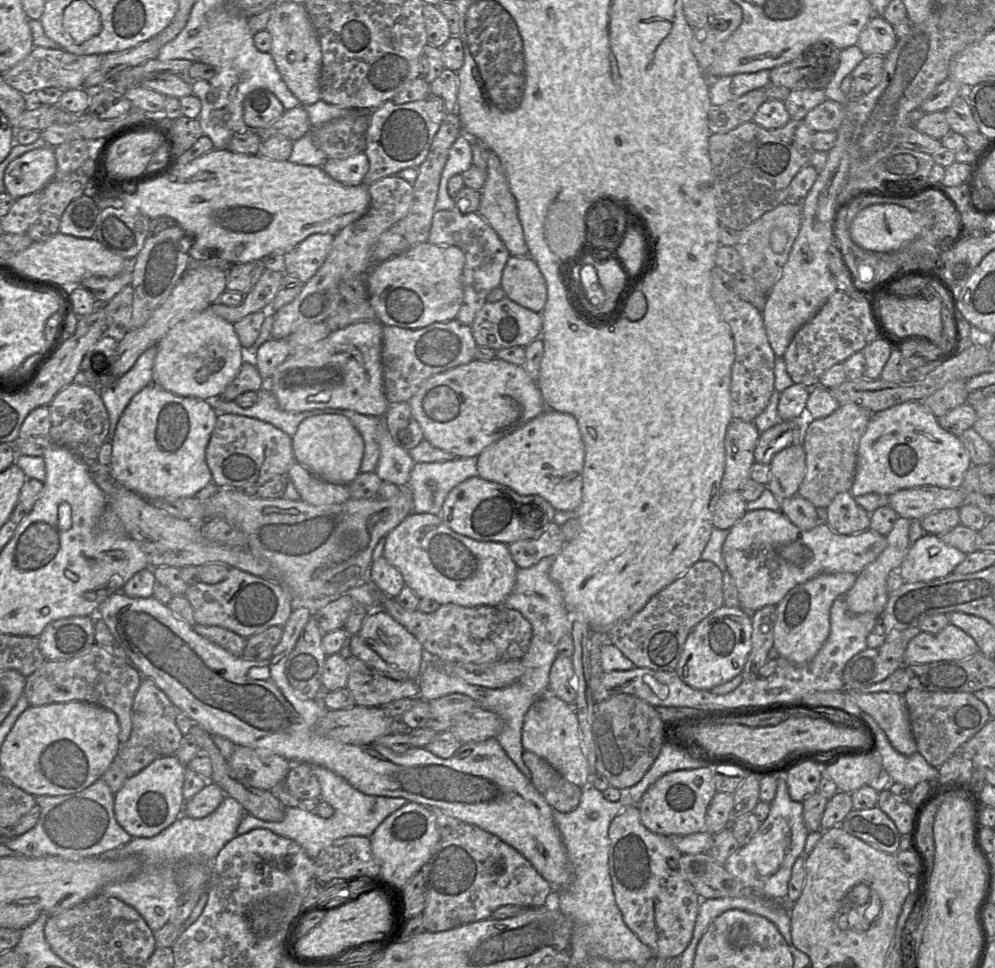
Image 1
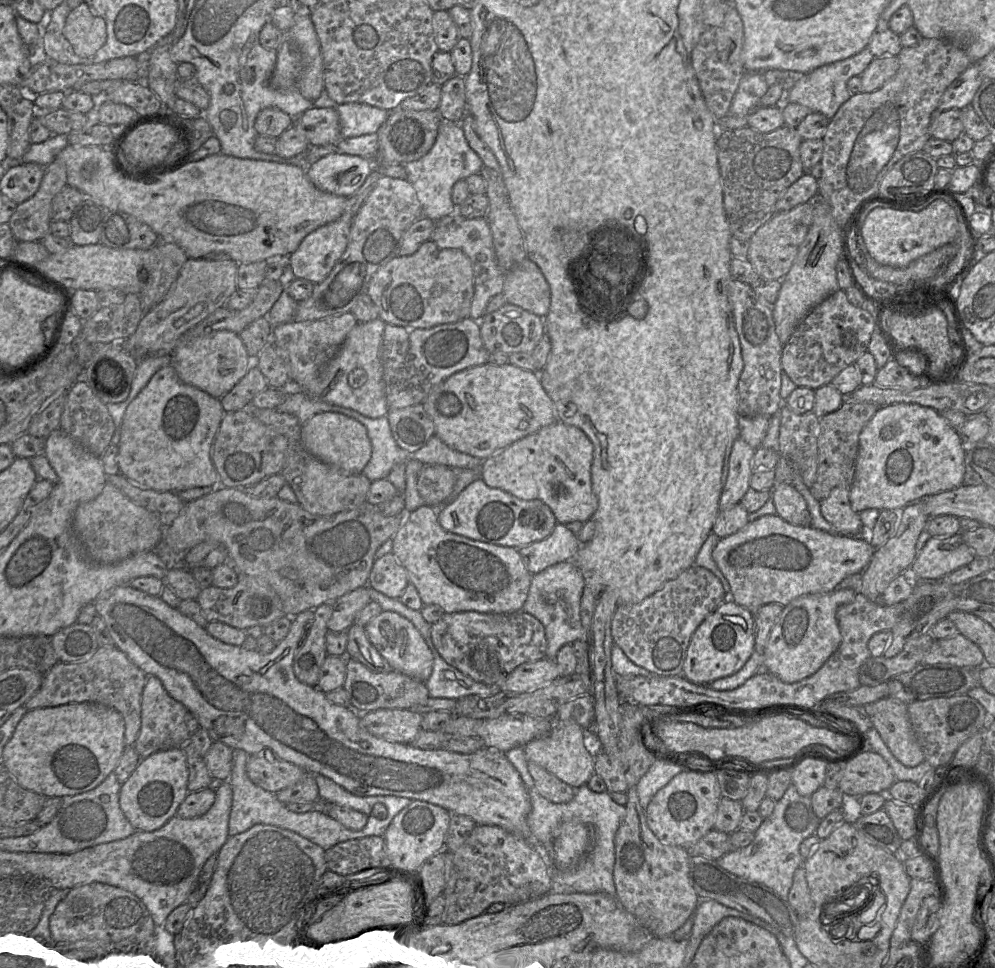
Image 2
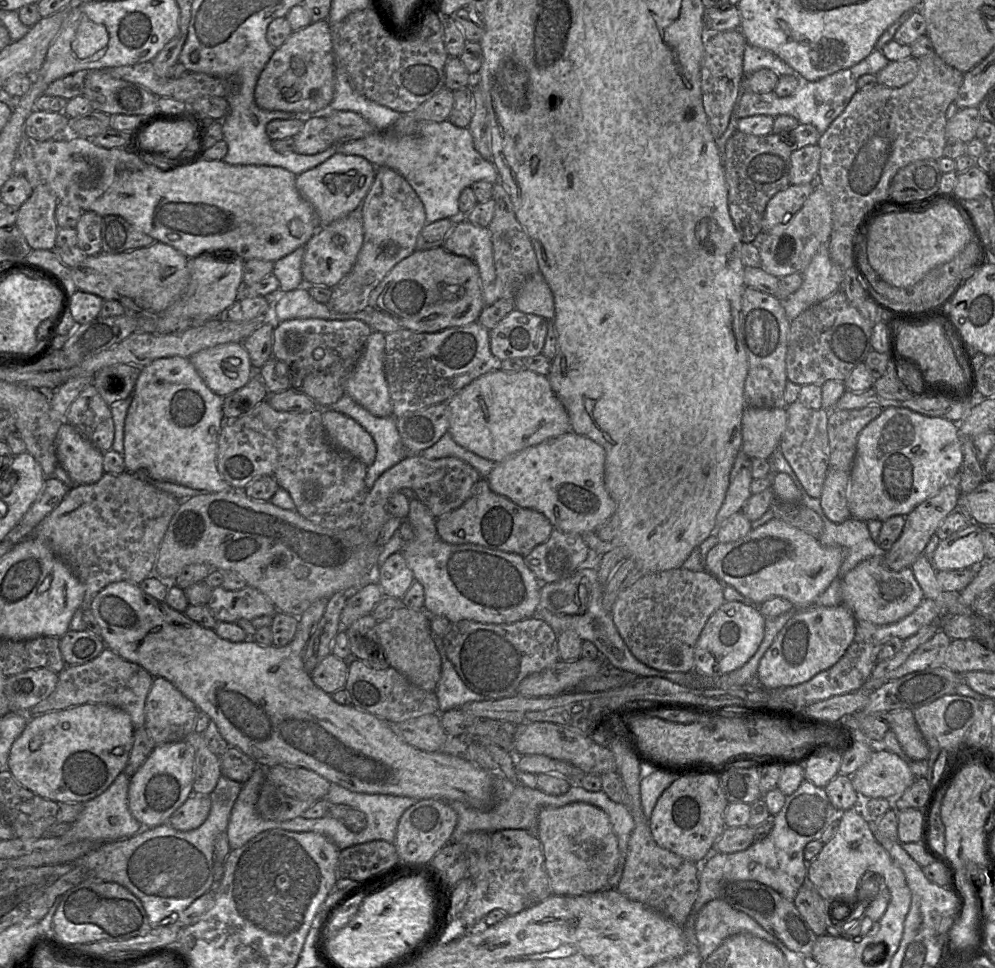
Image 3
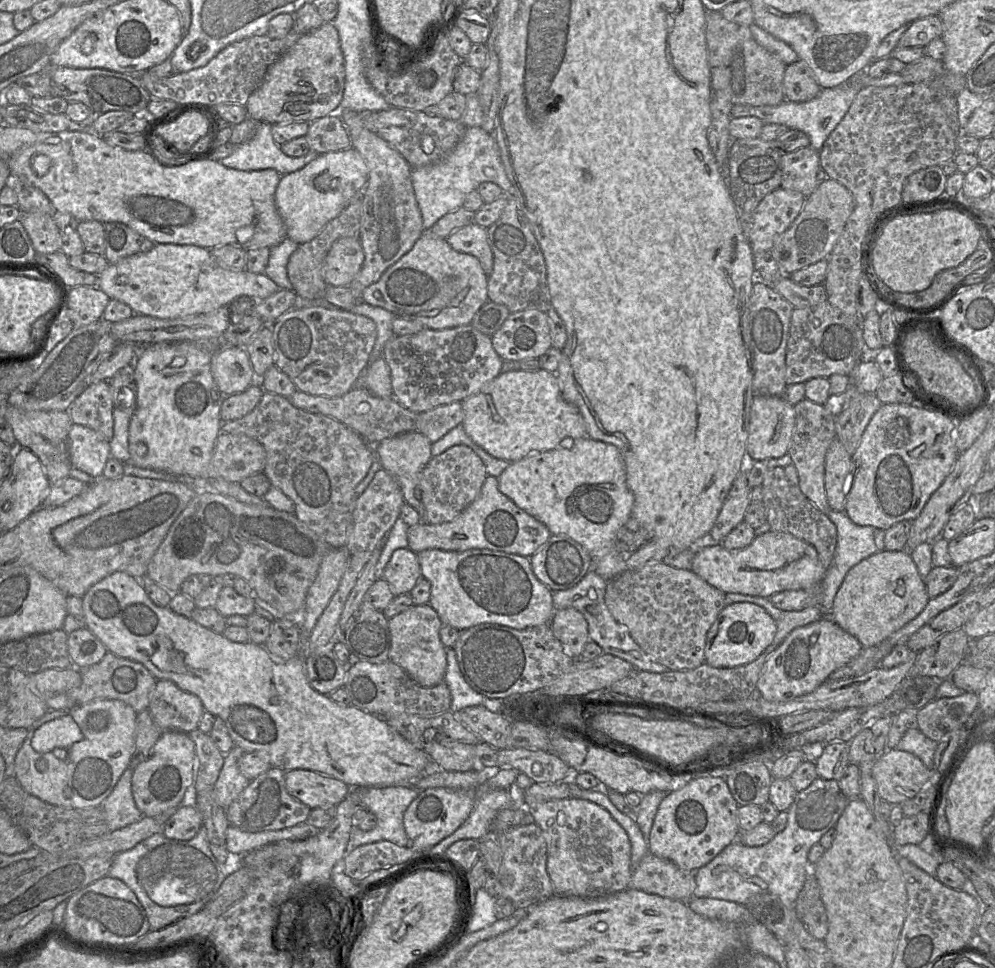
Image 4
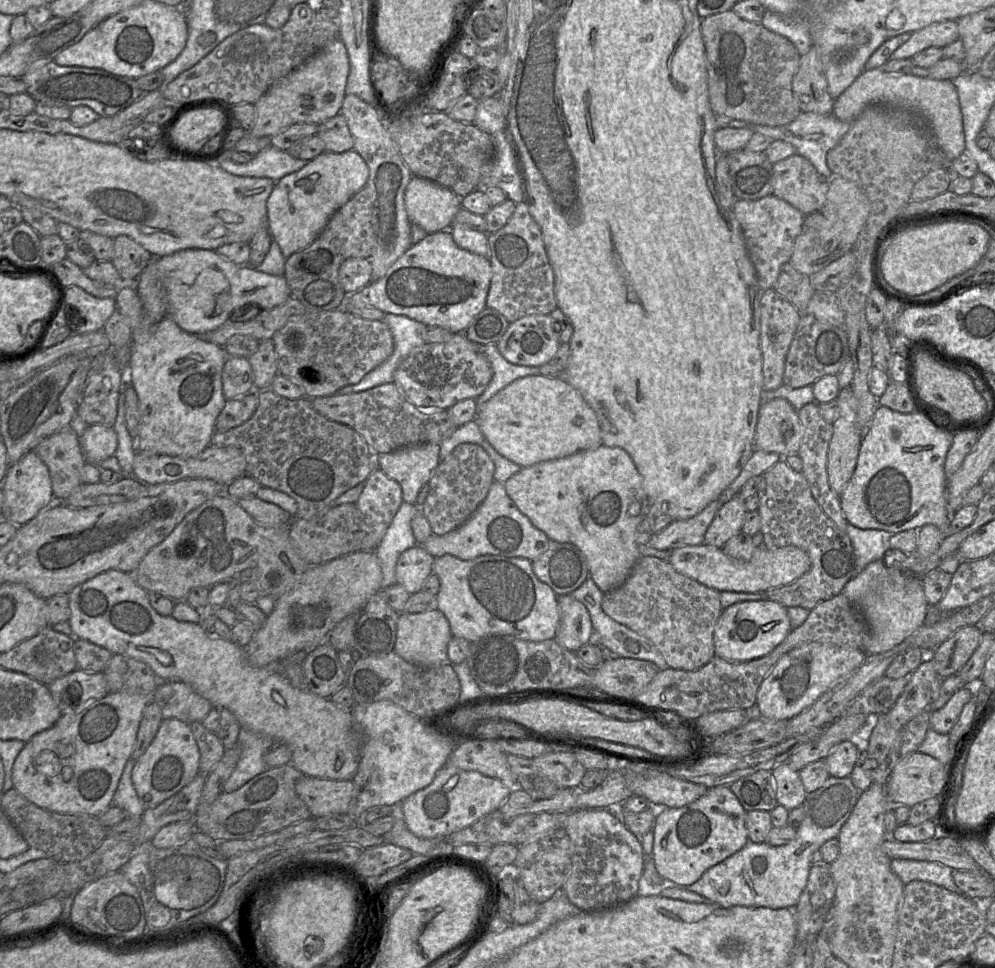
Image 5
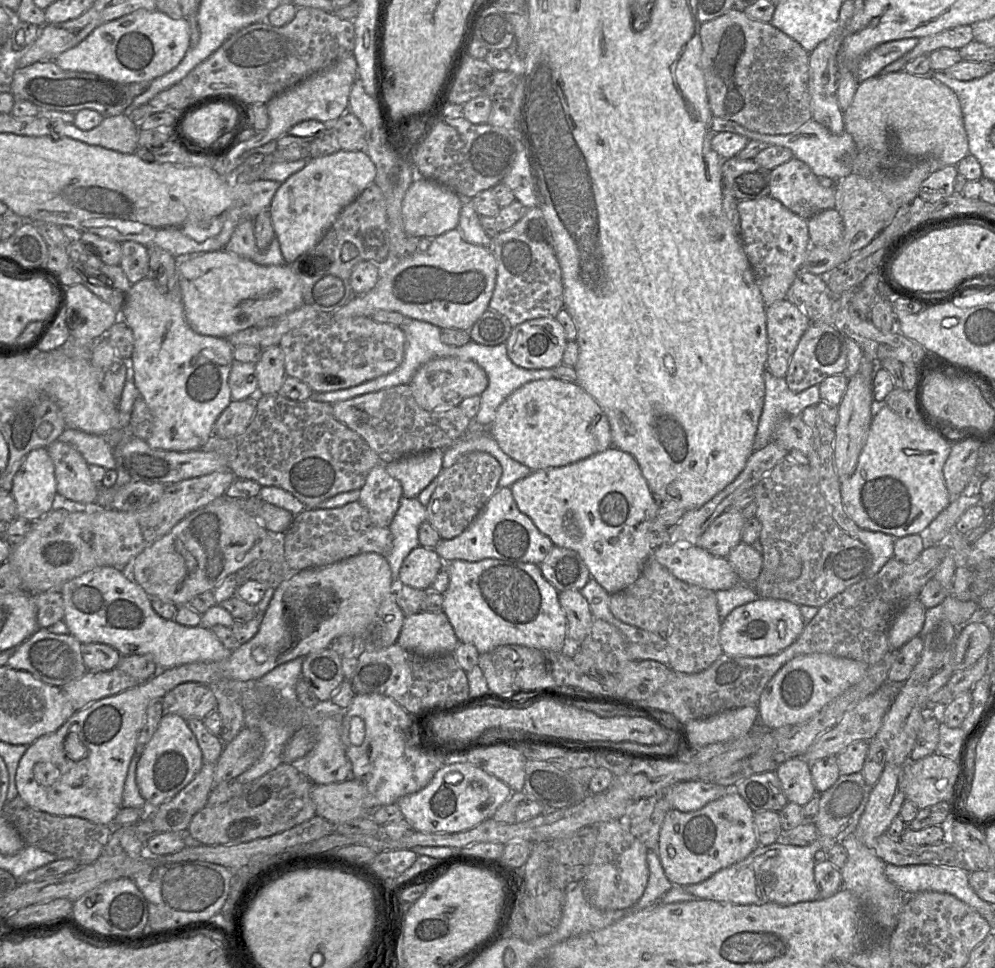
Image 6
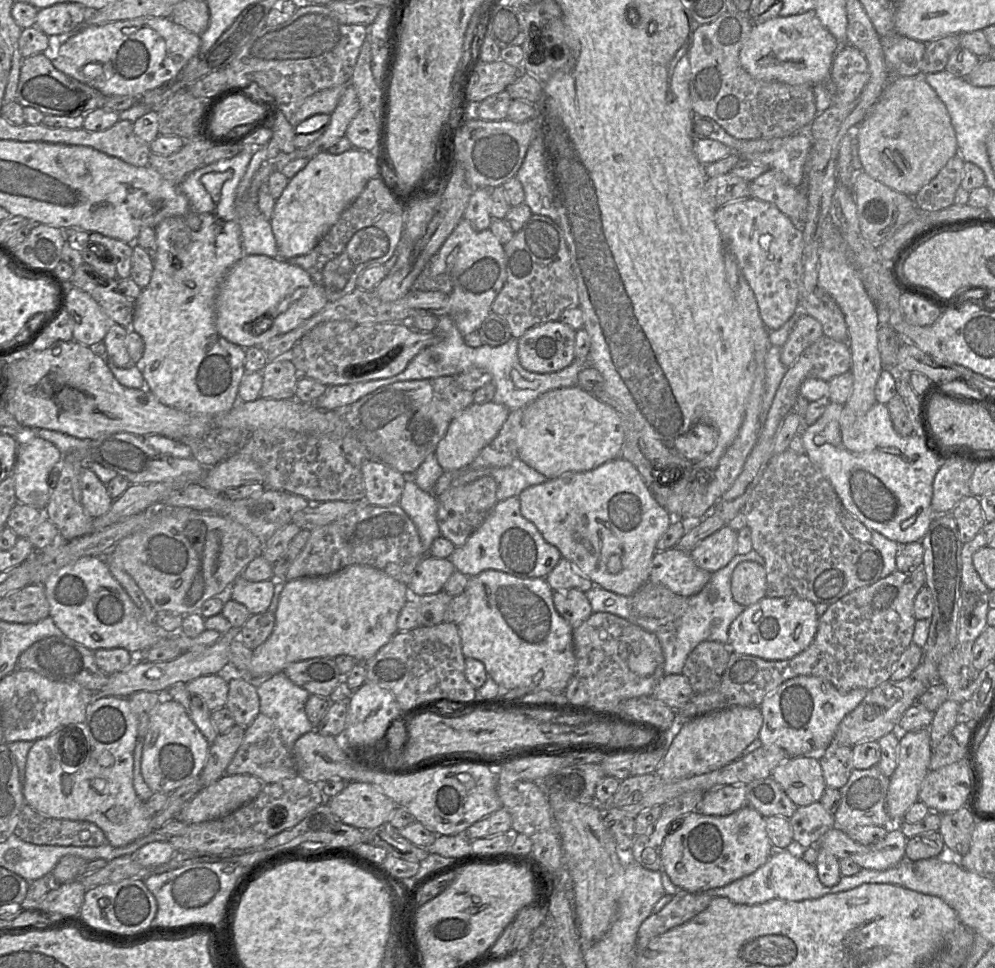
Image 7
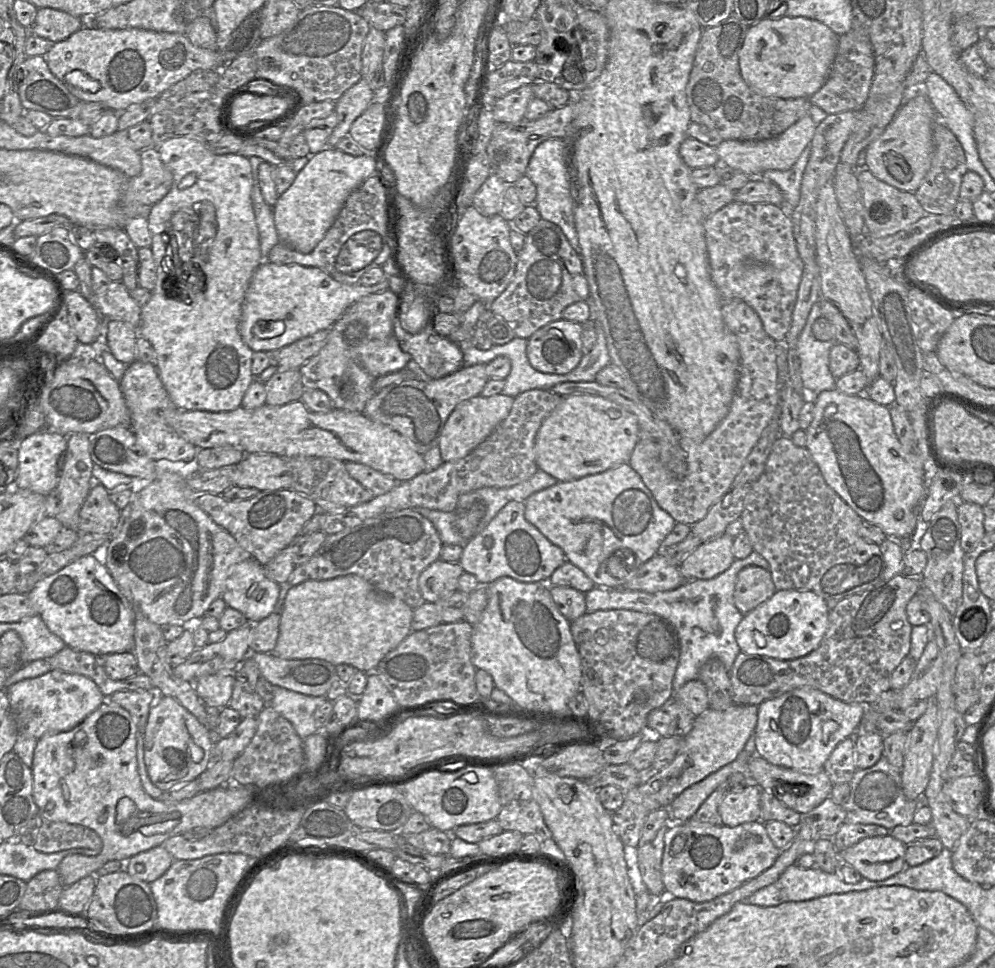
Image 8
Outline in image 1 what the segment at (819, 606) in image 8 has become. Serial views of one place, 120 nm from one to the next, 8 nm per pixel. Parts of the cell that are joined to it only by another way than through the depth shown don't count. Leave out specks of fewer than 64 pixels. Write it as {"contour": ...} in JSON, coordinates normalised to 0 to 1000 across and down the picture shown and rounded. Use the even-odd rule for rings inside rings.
{"contour":[[[726,626],[694,651],[678,694],[693,710],[714,714],[746,695],[755,670],[756,642],[754,633],[746,628]]]}

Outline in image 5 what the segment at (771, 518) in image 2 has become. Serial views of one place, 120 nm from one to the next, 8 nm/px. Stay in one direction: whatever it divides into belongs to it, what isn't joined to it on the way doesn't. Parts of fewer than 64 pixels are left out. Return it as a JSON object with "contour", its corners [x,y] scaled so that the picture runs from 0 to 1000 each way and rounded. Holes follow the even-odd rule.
{"contour":[[[710,562],[693,563],[674,568],[671,582],[679,591],[712,607],[722,612],[740,613],[769,613],[771,610],[793,604],[811,592],[815,586],[811,571],[799,564],[790,564],[781,567],[771,567],[769,564],[761,564],[756,576],[751,581],[747,581],[729,573],[724,566]]]}

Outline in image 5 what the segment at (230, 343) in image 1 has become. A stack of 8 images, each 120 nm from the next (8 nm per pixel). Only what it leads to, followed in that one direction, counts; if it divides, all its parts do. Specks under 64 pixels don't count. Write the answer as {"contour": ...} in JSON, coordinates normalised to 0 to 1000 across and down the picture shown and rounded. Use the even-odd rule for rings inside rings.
{"contour":[[[230,368],[223,382],[223,403],[227,413],[255,402],[254,383],[249,370]]]}

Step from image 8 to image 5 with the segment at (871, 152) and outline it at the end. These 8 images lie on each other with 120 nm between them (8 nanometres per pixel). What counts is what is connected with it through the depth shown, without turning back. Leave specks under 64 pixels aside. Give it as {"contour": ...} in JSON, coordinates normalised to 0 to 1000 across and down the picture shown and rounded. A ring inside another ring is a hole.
{"contour":[[[886,71],[867,72],[858,85],[838,102],[836,118],[845,125],[858,125],[871,111],[917,114],[934,127],[954,168],[971,157],[963,96],[956,83],[942,83],[912,76],[893,76]]]}

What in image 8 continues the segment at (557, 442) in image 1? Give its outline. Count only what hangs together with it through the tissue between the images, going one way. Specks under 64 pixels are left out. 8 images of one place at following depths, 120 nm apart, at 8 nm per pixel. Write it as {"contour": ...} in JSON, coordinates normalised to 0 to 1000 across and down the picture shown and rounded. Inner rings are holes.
{"contour":[[[627,478],[607,488],[582,495],[560,498],[556,502],[533,511],[527,519],[527,533],[555,562],[562,565],[569,580],[583,588],[598,604],[607,608],[626,607],[633,598],[633,591],[641,588],[664,569],[664,561],[675,549],[679,539],[659,520],[656,511],[647,501],[642,491]],[[620,569],[633,570],[637,582],[630,586],[630,594],[625,598],[614,595],[609,588],[609,580]]]}

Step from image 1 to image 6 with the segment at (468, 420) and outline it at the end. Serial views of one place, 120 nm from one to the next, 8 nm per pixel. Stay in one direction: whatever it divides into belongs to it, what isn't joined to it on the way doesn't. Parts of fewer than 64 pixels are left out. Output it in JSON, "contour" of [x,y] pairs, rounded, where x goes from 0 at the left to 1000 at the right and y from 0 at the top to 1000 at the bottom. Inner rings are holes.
{"contour":[[[560,390],[530,395],[499,421],[491,448],[511,471],[535,487],[565,482],[616,461],[611,432],[581,396]]]}

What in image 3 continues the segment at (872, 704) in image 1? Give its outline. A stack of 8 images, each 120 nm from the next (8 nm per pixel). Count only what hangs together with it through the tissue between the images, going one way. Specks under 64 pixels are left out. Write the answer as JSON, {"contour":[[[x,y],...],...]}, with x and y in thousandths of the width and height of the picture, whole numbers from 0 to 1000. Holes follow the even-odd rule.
{"contour":[[[917,733],[892,736],[892,746],[908,776],[918,785],[933,784],[935,773],[931,768]]]}

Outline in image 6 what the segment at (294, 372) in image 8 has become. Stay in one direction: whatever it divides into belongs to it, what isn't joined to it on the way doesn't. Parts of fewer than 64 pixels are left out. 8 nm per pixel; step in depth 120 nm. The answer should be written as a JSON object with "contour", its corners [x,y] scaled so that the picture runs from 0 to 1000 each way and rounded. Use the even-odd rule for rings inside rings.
{"contour":[[[280,356],[263,362],[256,376],[260,408],[279,407],[287,390],[285,364]]]}

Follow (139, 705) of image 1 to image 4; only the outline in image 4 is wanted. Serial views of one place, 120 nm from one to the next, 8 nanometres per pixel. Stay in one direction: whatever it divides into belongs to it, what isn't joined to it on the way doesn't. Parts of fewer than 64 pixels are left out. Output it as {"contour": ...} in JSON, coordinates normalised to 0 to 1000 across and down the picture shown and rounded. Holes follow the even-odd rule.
{"contour":[[[160,701],[154,710],[149,735],[162,756],[191,757],[199,752],[206,731],[197,718],[181,712],[172,702]]]}

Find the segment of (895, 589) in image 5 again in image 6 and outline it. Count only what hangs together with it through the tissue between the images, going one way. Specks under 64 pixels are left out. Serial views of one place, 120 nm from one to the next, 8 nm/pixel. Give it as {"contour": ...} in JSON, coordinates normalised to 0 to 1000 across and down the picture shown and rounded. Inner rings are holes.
{"contour":[[[923,618],[911,623],[893,652],[895,671],[904,671],[914,661],[924,657],[930,642],[930,631]]]}

